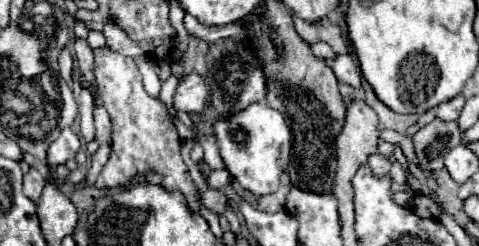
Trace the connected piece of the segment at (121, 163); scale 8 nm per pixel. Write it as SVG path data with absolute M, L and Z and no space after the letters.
M97 48L95 50L95 78L99 86L99 96L111 116L113 122L113 142L111 154L107 164L103 166L101 174L97 176L97 188L115 188L127 184L127 180L135 178L137 174L145 174L149 170L163 176L161 186L167 190L179 190L189 206L197 210L199 196L193 180L189 178L187 166L181 158L181 146L163 146L163 102L153 100L143 90L141 72L137 70L135 62L127 56L113 52L111 48Z

